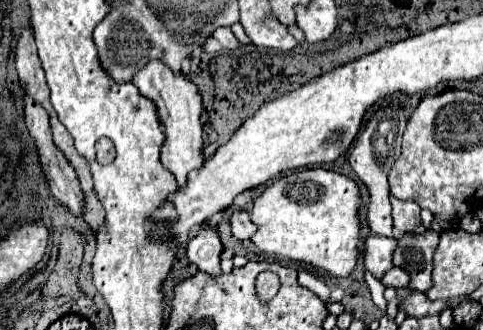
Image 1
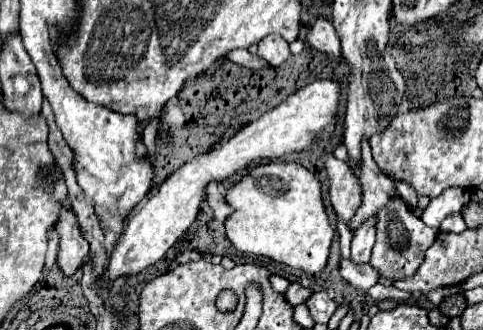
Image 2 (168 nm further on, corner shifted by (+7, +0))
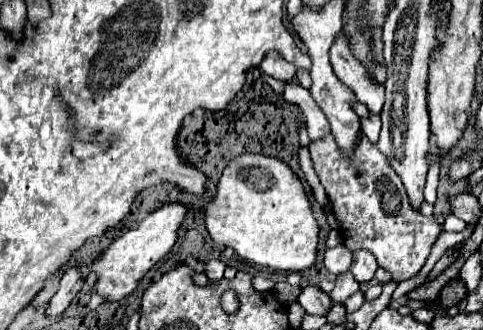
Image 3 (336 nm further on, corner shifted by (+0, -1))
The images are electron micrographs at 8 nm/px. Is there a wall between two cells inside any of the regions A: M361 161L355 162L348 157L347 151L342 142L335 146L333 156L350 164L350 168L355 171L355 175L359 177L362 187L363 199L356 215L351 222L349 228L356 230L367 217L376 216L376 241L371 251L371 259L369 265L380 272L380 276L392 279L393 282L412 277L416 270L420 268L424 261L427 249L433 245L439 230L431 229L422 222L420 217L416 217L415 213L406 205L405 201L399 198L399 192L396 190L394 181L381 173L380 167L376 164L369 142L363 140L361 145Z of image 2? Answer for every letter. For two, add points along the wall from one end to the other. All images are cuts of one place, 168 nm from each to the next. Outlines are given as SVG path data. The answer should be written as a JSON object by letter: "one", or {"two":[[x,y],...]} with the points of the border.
{"A":{"two":[[398,198],[393,199],[375,215]]}}

